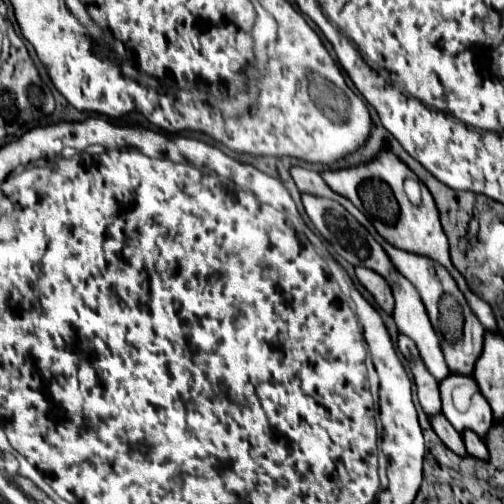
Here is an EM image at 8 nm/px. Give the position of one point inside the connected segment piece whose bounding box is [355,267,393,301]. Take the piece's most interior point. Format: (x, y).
(373, 282)

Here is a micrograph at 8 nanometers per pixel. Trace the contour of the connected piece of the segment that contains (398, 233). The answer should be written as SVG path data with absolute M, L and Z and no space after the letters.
M383 149L369 163L355 165L355 167L349 167L349 169L339 169L339 171L323 171L321 175L323 175L325 183L333 191L345 195L357 209L367 213L371 223L379 231L379 235L383 239L387 239L391 245L401 247L405 251L425 255L425 257L431 257L431 259L439 261L441 265L445 265L447 271L457 281L457 285L461 287L463 295L469 301L469 307L473 307L473 313L479 317L481 325L487 331L497 331L497 323L495 323L495 317L493 317L493 311L491 311L489 303L485 303L481 297L477 297L469 289L463 275L453 267L453 263L449 259L449 243L447 243L447 237L443 233L443 227L441 227L441 221L439 221L439 211L435 207L435 201L433 201L429 189L423 185L423 189L421 189L421 197L423 197L421 205L413 205L409 201L409 197L405 195L403 181L407 177L415 177L415 175L413 175L413 171L409 171L409 167L405 167L405 163L401 159L397 159L397 155Z

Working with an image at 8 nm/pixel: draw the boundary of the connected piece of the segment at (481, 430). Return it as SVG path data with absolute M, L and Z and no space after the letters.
M449 373L439 381L441 411L457 431L471 429L481 439L493 425L493 411L481 395L477 381L467 375Z

